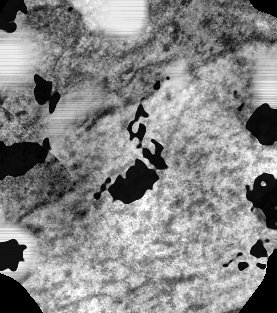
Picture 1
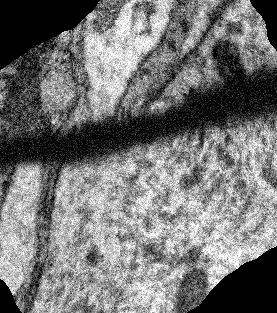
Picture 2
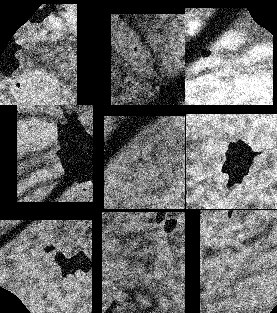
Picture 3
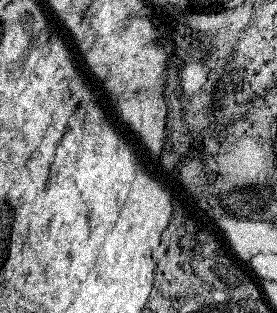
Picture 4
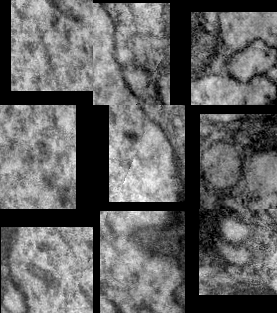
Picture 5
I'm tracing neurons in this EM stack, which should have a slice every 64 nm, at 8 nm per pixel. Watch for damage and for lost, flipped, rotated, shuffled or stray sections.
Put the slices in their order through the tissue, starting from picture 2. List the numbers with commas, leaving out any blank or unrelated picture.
2, 3, 1, 4, 5

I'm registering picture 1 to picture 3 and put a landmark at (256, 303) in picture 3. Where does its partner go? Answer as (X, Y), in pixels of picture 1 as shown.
(225, 292)

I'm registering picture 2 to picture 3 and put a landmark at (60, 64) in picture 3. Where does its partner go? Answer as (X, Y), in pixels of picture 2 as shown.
(30, 119)

